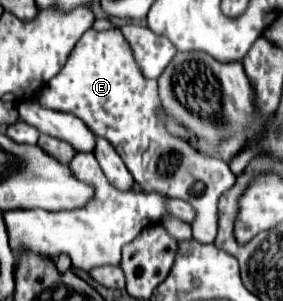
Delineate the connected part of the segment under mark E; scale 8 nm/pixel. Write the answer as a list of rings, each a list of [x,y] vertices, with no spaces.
[[[119,29],[85,31],[65,67],[45,85],[39,103],[77,115],[95,135],[107,139],[143,191],[155,191],[191,203],[197,209],[193,237],[203,244],[215,241],[219,221],[217,203],[233,187],[235,175],[221,159],[207,157],[185,139],[169,135],[161,119],[159,83],[139,71],[133,51]]]

